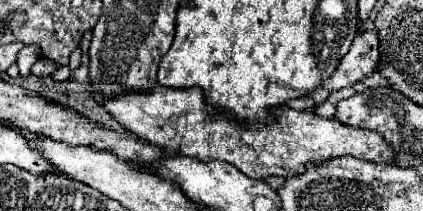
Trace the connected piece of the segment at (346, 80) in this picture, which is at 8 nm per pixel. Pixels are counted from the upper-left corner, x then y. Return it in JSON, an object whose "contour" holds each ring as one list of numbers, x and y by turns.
{"contour":[[364,30,356,34,350,52,338,64,338,70,322,84,328,90,340,90,352,86,356,80,362,80,364,74,376,70,378,66,378,34,376,30]]}

